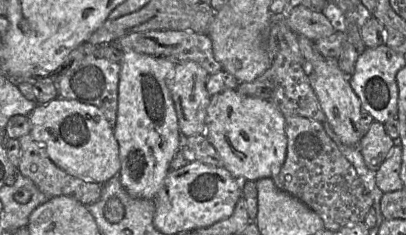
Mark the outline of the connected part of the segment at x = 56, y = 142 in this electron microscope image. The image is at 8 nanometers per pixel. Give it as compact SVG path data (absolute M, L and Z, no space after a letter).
M57 97L46 104L37 104L28 116L34 141L68 174L103 185L119 173L119 146L113 129L97 106Z

